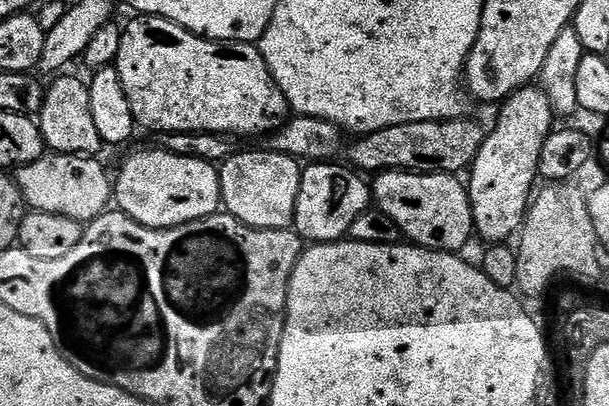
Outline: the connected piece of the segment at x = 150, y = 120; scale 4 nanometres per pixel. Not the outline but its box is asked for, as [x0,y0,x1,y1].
[115,16,291,136]

